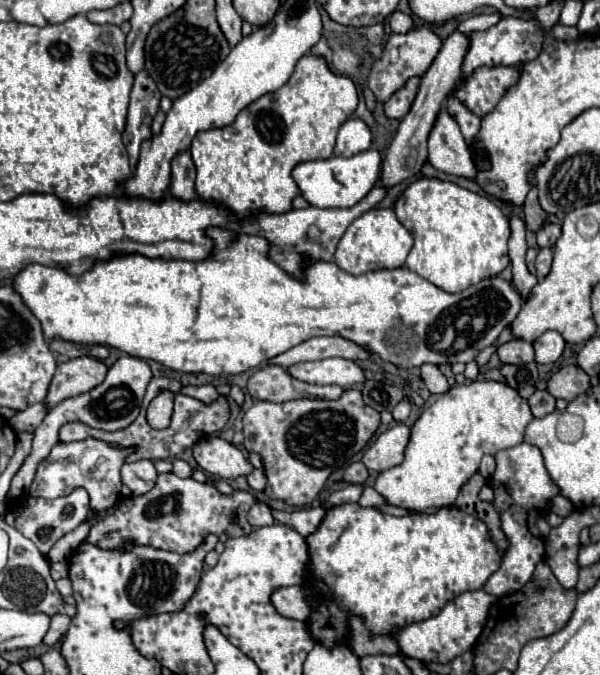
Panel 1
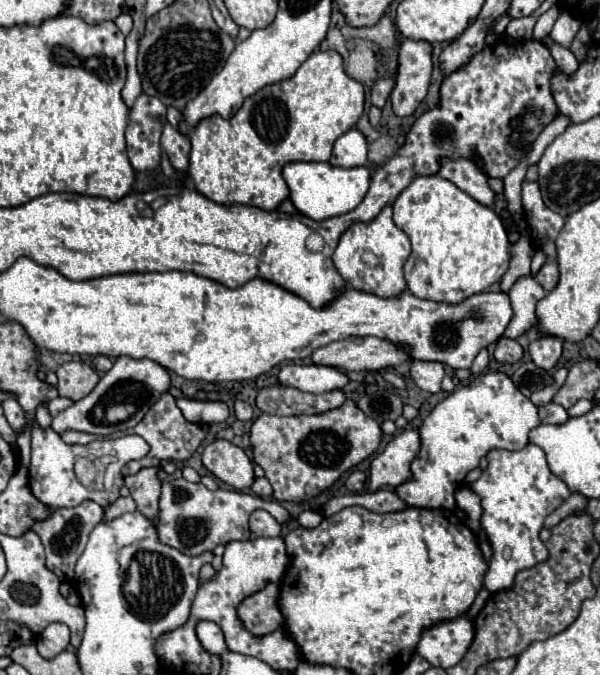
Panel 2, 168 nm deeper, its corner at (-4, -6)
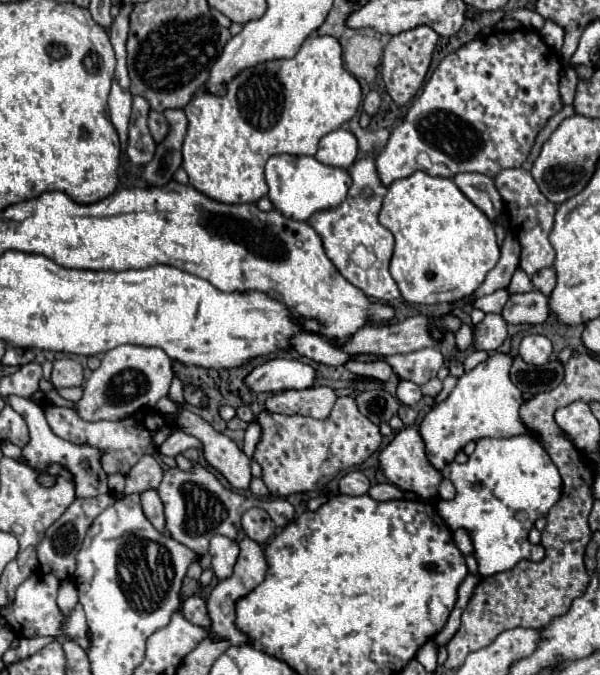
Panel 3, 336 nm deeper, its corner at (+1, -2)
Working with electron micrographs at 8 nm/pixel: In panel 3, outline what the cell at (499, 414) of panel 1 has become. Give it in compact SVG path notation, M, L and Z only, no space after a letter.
M493 353L487 361L479 363L475 369L463 373L457 379L455 389L449 397L435 405L423 419L419 433L425 441L427 457L433 467L443 469L445 463L451 463L469 441L479 437L513 437L525 433L519 419L519 407L523 403L521 391L513 385L509 377L513 357L507 353Z

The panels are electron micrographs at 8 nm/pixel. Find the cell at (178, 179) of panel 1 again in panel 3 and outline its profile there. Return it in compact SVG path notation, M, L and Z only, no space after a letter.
M157 111L149 113L149 131L151 131L151 135L153 135L155 141L161 141L167 135L169 127L167 127L165 117L161 113L157 113Z

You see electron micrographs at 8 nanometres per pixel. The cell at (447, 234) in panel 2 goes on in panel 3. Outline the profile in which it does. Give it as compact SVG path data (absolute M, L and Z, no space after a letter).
M415 171L405 179L393 181L383 199L379 223L387 227L395 237L389 271L401 291L401 297L407 303L435 305L467 297L485 281L485 275L499 261L499 247L495 241L493 223L459 191L453 179L431 177L425 171Z

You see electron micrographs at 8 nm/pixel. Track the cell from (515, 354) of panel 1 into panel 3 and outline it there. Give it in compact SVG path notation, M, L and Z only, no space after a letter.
M487 313L485 319L473 329L473 347L485 351L497 351L507 337L507 323L497 313Z

